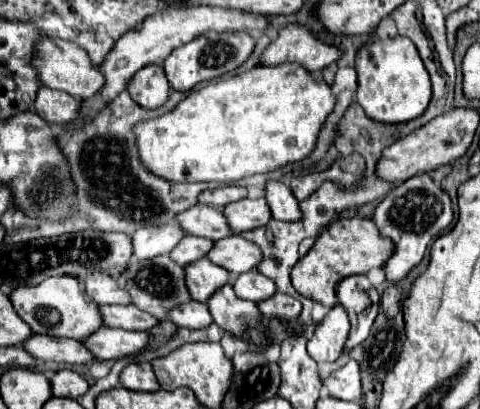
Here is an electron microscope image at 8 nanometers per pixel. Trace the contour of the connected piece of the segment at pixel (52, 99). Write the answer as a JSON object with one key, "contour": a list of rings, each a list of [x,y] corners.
{"contour":[[[47,86],[39,90],[39,96],[33,104],[35,112],[51,126],[63,126],[75,122],[81,116],[79,106],[81,106],[79,100],[75,100],[73,96],[67,96],[65,92],[59,90],[49,90]]]}

